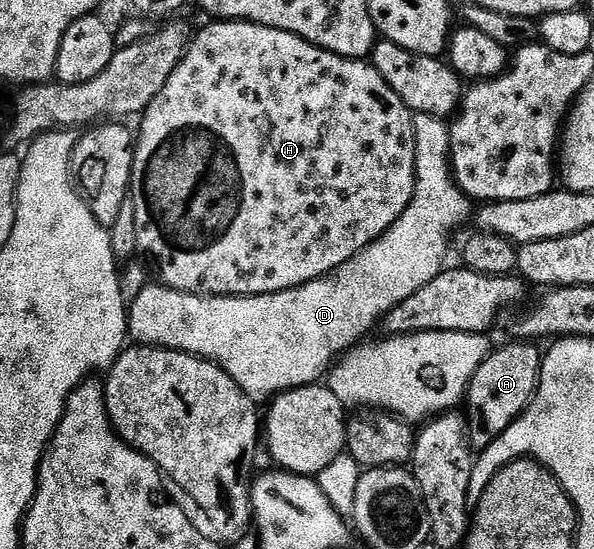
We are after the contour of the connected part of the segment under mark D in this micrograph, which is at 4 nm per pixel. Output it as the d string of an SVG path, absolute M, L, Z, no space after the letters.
M414 113L412 130L415 132L416 188L409 206L400 214L399 220L395 220L395 224L383 232L383 236L344 262L338 270L323 278L316 278L314 282L296 286L294 290L238 298L228 294L192 294L160 284L145 286L134 298L132 295L128 303L128 337L138 346L178 350L215 364L227 372L227 376L231 376L242 392L257 404L272 400L286 390L298 390L320 383L334 363L354 349L366 337L364 334L391 312L391 308L403 304L407 296L415 296L423 284L431 284L431 280L435 280L435 276L446 269L449 233L460 222L472 219L472 199L458 189L452 177L449 126L430 114Z

